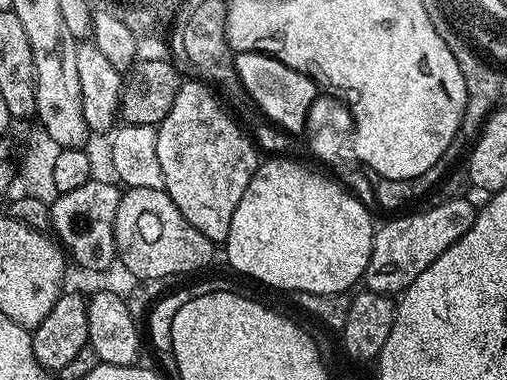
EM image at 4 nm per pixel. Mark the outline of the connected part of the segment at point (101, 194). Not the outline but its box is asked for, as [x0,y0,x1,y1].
[50,180,121,270]

